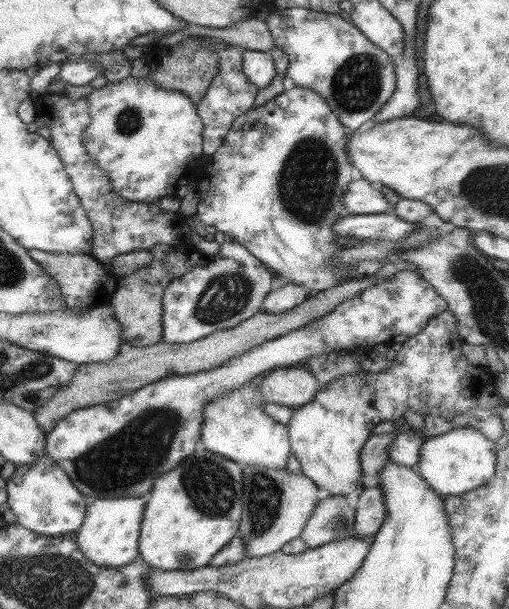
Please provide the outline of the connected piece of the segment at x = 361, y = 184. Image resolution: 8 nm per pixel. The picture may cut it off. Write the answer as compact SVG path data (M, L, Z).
M358 176L349 184L342 202L343 212L347 215L381 214L390 208L390 203L379 187Z

